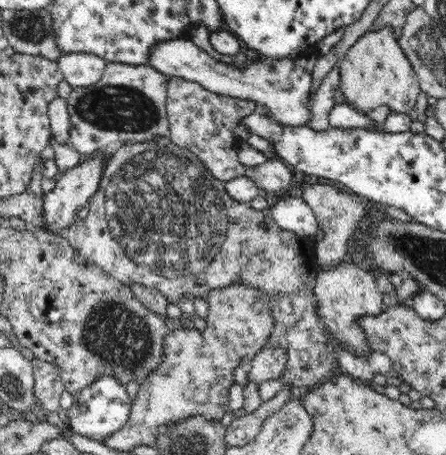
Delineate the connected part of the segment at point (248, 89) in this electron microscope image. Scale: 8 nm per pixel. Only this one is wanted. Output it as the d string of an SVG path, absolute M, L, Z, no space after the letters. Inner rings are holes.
M178 37L158 43L151 50L149 65L167 77L197 82L216 95L254 101L268 108L266 117L278 125L299 127L310 124L310 102L314 96L311 72L296 63L296 57L270 58L257 52L247 52L244 64L223 62L210 56L188 38Z

